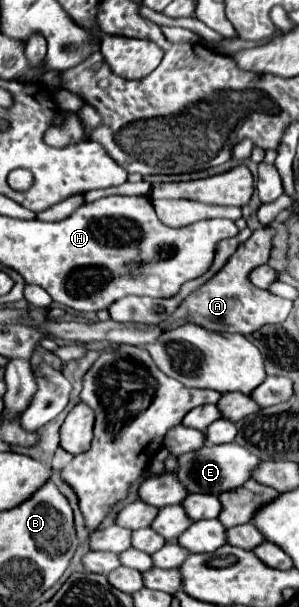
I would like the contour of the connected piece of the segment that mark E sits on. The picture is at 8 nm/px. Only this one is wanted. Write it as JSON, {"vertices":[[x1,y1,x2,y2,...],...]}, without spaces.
{"vertices":[[223,443,223,445,207,445,197,451,191,451,187,455,179,455,177,459,177,481,185,485,189,493,209,493,219,495,223,491,231,491,235,487,241,487,249,477,251,471,257,467,259,459,245,451,245,447,237,443]]}

